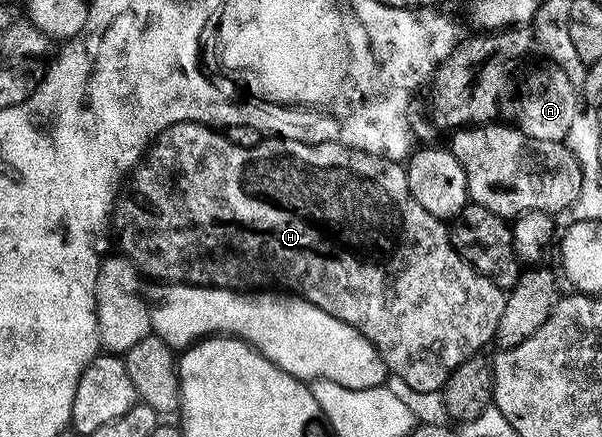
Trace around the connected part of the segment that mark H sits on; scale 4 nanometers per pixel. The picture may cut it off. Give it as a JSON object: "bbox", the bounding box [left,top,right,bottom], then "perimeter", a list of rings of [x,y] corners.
{"bbox":[109,123,507,392],"perimeter":[[[175,123],[172,127],[167,127],[164,131],[160,131],[159,134],[151,140],[143,158],[139,160],[137,166],[130,172],[125,186],[116,194],[109,216],[109,227],[113,232],[114,242],[115,239],[119,242],[120,248],[118,247],[118,250],[122,252],[126,258],[130,259],[142,274],[144,271],[145,274],[152,275],[155,279],[163,279],[159,281],[162,281],[164,284],[198,283],[204,287],[255,289],[260,286],[259,275],[263,279],[272,279],[275,283],[288,283],[288,285],[291,286],[288,288],[290,288],[294,294],[303,296],[308,303],[316,303],[318,307],[325,309],[325,313],[329,313],[333,317],[345,321],[345,325],[357,329],[357,333],[364,335],[377,349],[377,353],[382,357],[388,372],[390,372],[394,378],[405,381],[405,385],[409,385],[409,389],[413,389],[414,391],[438,392],[440,388],[442,388],[443,382],[450,377],[451,371],[457,369],[457,365],[461,365],[466,359],[478,356],[480,352],[482,352],[479,350],[482,349],[483,343],[490,344],[492,342],[495,330],[497,329],[497,321],[501,321],[501,312],[505,310],[505,301],[507,300],[504,288],[497,286],[493,281],[489,281],[489,277],[485,277],[479,271],[473,270],[472,267],[460,257],[455,246],[451,244],[451,233],[448,224],[442,219],[433,217],[433,213],[425,213],[425,209],[421,209],[421,205],[417,205],[417,201],[413,201],[413,197],[407,188],[407,172],[402,162],[395,162],[381,156],[370,155],[367,152],[362,152],[361,149],[349,148],[337,143],[311,144],[288,138],[267,137],[252,147],[242,147],[241,145],[233,145],[227,140],[227,136],[222,130],[209,127],[206,123]]]}

